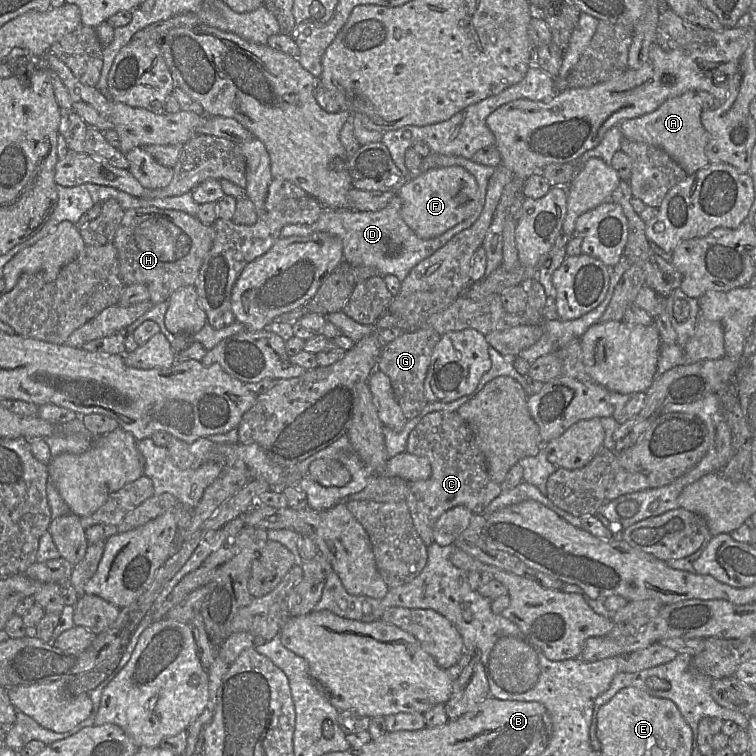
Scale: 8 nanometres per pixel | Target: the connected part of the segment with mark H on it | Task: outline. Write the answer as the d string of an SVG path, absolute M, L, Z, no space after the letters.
M155 207L126 210L113 240L120 278L126 286L145 285L153 305L167 301L177 289L195 284L215 236L213 225L205 225L183 211Z

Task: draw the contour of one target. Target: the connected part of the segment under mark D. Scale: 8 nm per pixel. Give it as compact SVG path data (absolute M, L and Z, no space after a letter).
M429 153L422 159L417 170L410 171L409 179L415 178L429 169L449 166L461 166L472 174L479 189L479 200L475 212L463 222L447 230L442 235L422 239L404 222L401 216L401 199L398 194L394 195L387 206L379 211L355 211L352 209L323 209L320 217L312 224L287 224L281 231L283 238L290 236L308 236L315 232L325 231L341 239L343 245L344 261L350 266L372 267L377 275L395 275L400 281L422 260L430 257L438 249L443 247L455 235L470 228L479 218L485 204L488 183L495 168L485 166L460 156L446 156Z

